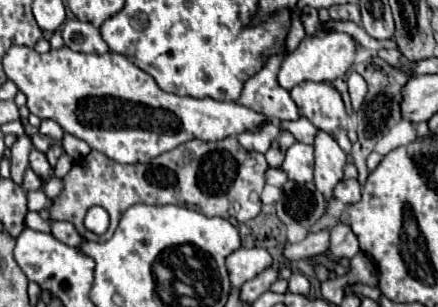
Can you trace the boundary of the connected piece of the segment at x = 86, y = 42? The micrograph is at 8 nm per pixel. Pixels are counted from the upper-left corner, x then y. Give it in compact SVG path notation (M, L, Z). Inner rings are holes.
M79 19L67 21L63 25L61 31L65 45L73 51L81 51L81 53L95 53L95 55L103 55L109 53L109 45L105 43L105 39L101 37L101 31L97 27L93 27L91 23L83 23Z

